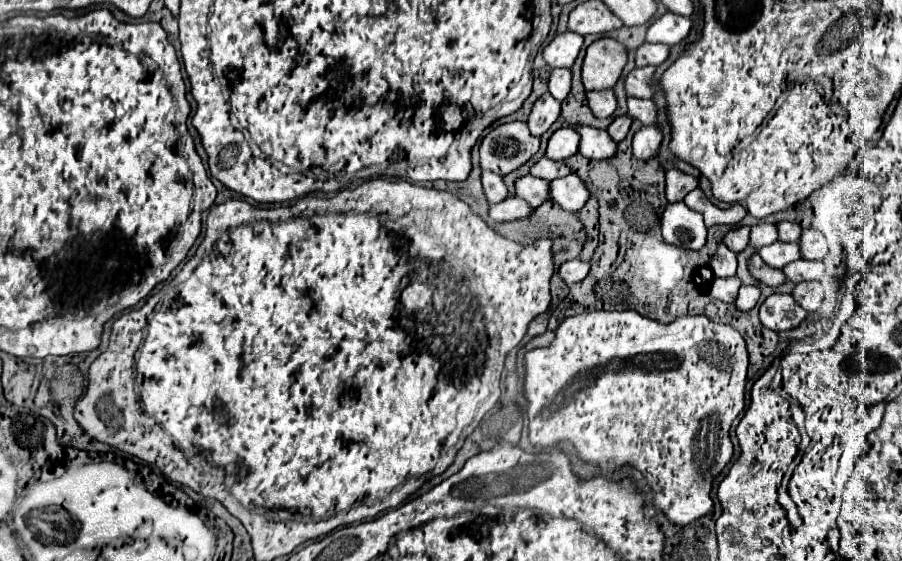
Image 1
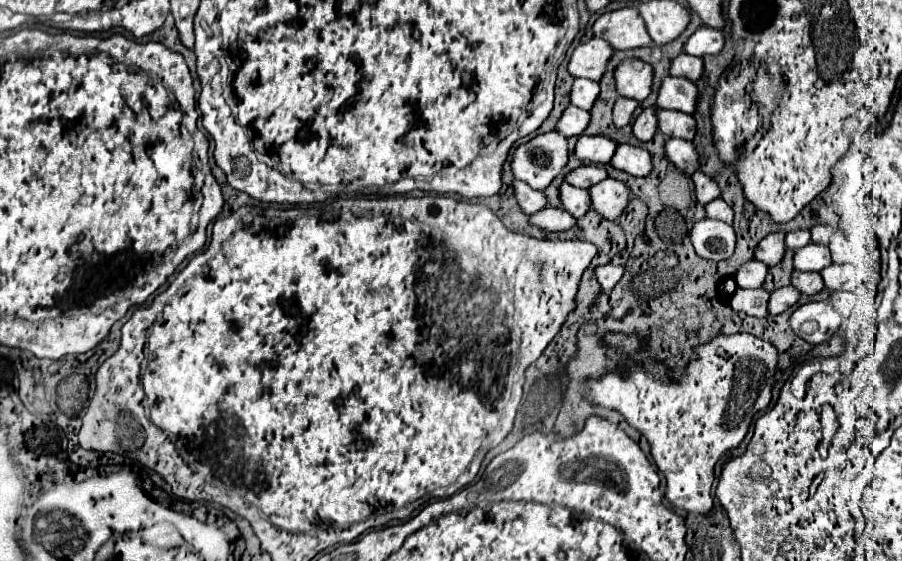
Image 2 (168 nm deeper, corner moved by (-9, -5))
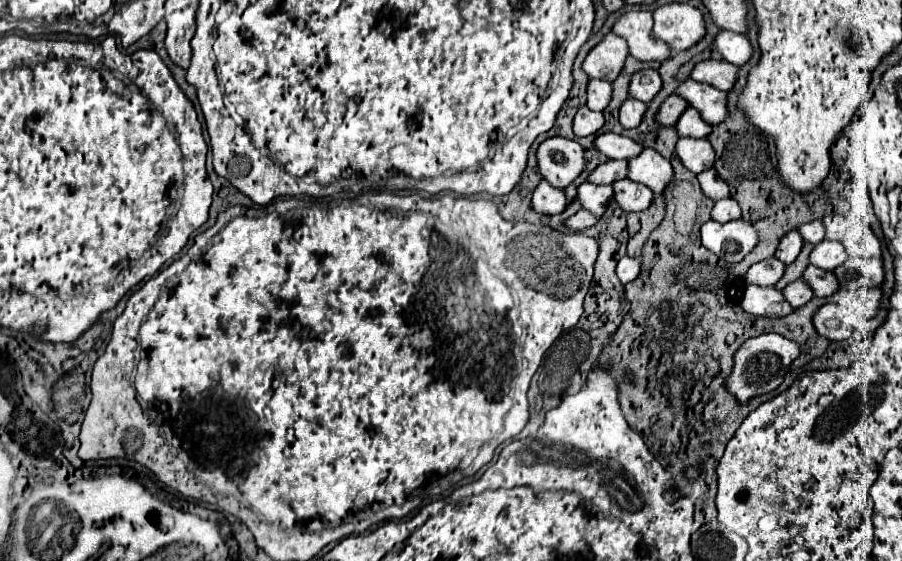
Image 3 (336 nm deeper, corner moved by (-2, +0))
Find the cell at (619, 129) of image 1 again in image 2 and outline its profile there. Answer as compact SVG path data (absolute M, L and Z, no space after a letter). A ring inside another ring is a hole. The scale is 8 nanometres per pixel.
M647 108L643 110L637 120L633 122L633 136L641 142L647 142L653 138L657 128L657 118L655 118L655 108Z

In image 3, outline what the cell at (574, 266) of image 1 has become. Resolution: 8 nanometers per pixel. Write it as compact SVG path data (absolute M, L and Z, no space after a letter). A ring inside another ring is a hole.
M622 257L620 261L618 261L618 267L616 267L616 275L618 275L618 279L620 281L624 281L624 283L630 283L630 281L634 281L638 275L640 275L640 269L642 269L642 263L638 261L638 259L634 259L634 257Z

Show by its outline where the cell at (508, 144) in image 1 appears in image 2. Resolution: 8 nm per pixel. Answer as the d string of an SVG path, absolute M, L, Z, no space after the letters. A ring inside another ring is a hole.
M557 132L537 134L533 140L515 148L511 172L517 180L543 190L567 164L567 140Z

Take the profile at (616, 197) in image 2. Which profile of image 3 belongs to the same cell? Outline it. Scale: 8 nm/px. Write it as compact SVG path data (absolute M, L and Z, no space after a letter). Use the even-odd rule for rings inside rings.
M622 179L622 181L616 181L612 187L614 187L614 201L628 213L630 211L644 211L652 205L654 193L642 183Z

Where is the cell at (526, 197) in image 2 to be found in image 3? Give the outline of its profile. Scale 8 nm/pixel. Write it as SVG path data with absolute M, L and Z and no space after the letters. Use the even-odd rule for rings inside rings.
M542 181L532 195L532 207L544 215L558 215L568 207L568 203L566 193L554 189L548 181Z

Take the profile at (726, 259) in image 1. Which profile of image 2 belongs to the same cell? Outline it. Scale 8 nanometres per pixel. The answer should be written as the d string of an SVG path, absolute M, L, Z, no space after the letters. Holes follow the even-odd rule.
M749 260L737 270L735 282L739 288L761 288L765 274L767 274L767 266L763 262Z

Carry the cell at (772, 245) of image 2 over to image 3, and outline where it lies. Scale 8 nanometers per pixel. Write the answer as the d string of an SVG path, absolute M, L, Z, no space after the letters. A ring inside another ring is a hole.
M790 231L788 235L784 235L780 239L780 245L778 245L778 251L776 251L776 259L784 261L786 265L794 263L794 259L798 257L798 253L802 251L802 235L798 231Z

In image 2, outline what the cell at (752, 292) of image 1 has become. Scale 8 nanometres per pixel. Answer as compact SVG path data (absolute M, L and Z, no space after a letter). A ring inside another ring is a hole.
M785 286L785 288L773 290L771 296L769 296L769 304L767 304L769 314L781 314L781 312L785 312L789 306L793 306L799 300L799 296L801 294L793 286Z

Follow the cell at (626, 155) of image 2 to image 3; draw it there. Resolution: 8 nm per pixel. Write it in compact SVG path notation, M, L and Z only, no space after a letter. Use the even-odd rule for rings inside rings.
M646 147L638 157L628 159L628 175L632 181L650 187L656 195L664 195L664 191L674 183L674 169L670 161L650 147Z

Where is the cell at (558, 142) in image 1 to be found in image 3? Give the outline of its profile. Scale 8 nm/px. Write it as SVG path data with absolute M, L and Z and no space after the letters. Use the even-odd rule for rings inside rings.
M604 133L598 135L594 141L596 149L606 155L608 159L630 159L638 153L642 153L642 145L636 143L630 137L622 137L622 135L614 135L614 133Z

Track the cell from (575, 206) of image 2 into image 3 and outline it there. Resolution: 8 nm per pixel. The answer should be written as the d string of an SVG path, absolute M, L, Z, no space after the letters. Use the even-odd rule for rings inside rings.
M582 183L578 187L578 199L584 209L588 209L592 215L602 217L606 211L610 199L614 195L612 185L594 185L594 183Z

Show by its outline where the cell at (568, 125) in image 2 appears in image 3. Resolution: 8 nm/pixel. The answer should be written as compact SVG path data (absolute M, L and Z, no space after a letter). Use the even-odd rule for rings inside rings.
M588 107L578 109L576 117L574 117L574 133L576 137L588 137L588 135L596 135L602 125L604 125L604 115L602 113L594 113Z

